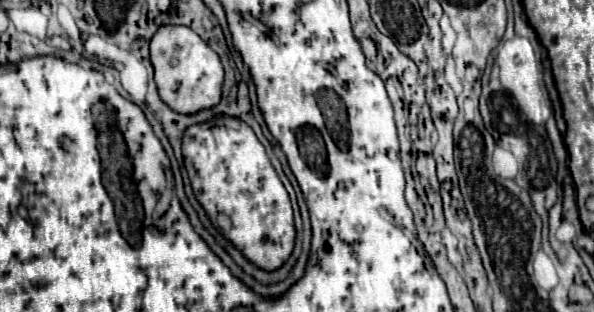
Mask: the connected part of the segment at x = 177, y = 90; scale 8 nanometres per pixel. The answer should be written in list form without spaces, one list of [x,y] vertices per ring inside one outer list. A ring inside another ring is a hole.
[[[164,25],[150,41],[150,59],[154,65],[154,79],[158,93],[176,113],[196,113],[220,101],[224,69],[218,55],[188,27]]]

